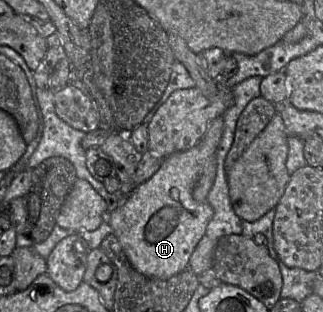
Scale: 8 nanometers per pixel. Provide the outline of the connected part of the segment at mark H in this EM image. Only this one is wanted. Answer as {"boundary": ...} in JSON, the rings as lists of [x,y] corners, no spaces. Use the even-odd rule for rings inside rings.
{"boundary":[[[219,116],[193,148],[165,157],[150,179],[132,191],[114,211],[106,212],[106,221],[126,257],[144,276],[168,279],[189,268],[190,257],[214,213],[208,202],[197,202],[192,191],[205,163],[216,154],[223,129],[224,119]]]}

